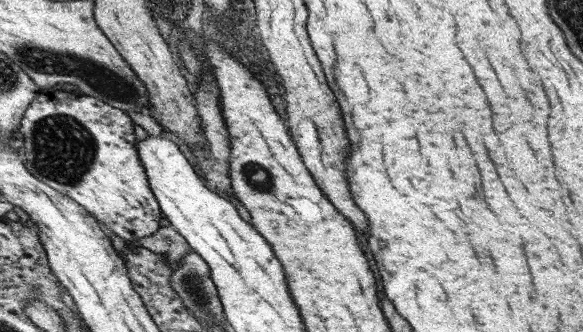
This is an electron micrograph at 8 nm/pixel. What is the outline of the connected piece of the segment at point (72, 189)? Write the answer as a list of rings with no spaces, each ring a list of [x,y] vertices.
[[[47,87],[38,92],[21,115],[17,136],[23,144],[26,170],[36,180],[78,203],[100,226],[104,224],[112,236],[122,238],[125,243],[134,243],[158,230],[163,221],[161,211],[134,149],[134,123],[124,112],[85,94]]]

